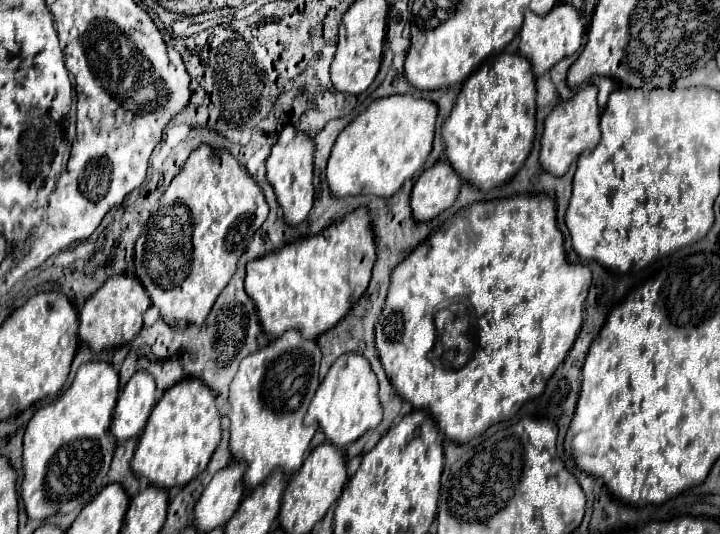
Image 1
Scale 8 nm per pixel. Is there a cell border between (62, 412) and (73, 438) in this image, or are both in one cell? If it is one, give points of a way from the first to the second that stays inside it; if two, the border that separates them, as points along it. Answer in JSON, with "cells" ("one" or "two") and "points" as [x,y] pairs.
{"cells":"one","points":[[65,425]]}

